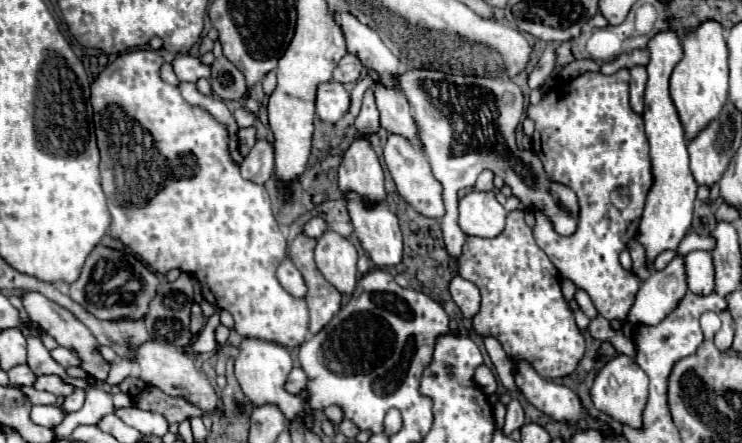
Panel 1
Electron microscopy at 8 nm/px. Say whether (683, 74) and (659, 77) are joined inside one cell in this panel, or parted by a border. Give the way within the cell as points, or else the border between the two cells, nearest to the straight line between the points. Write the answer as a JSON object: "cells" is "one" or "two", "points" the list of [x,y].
{"cells":"two","points":[[681,40],[682,58],[671,74],[670,93],[675,103],[675,108],[679,113],[681,124],[685,129],[686,137],[689,140]]}

